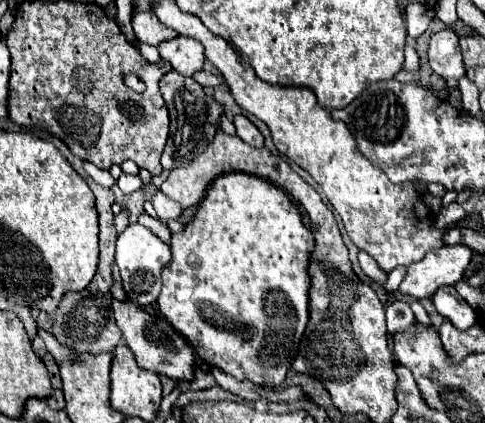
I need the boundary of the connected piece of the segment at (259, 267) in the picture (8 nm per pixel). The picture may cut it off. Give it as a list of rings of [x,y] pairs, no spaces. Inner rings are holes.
[[[242,171],[224,173],[222,177],[216,177],[210,183],[208,191],[204,193],[204,199],[198,205],[196,215],[184,227],[184,231],[174,233],[172,239],[170,239],[172,259],[170,259],[168,267],[164,267],[164,271],[162,271],[164,287],[162,287],[162,293],[158,297],[160,313],[188,341],[188,345],[196,351],[196,355],[210,369],[220,369],[220,371],[236,377],[238,381],[248,379],[248,381],[252,381],[260,387],[270,387],[270,389],[280,387],[286,381],[286,373],[292,367],[292,359],[296,359],[296,351],[300,347],[300,341],[304,337],[304,331],[306,331],[306,325],[308,325],[308,319],[310,319],[310,311],[308,311],[310,295],[308,295],[308,291],[312,289],[312,285],[310,285],[310,275],[308,275],[308,263],[312,261],[312,247],[314,247],[314,235],[304,225],[296,203],[286,195],[284,189],[272,185],[270,181],[264,181],[262,177],[248,175],[248,173],[242,173]]]

